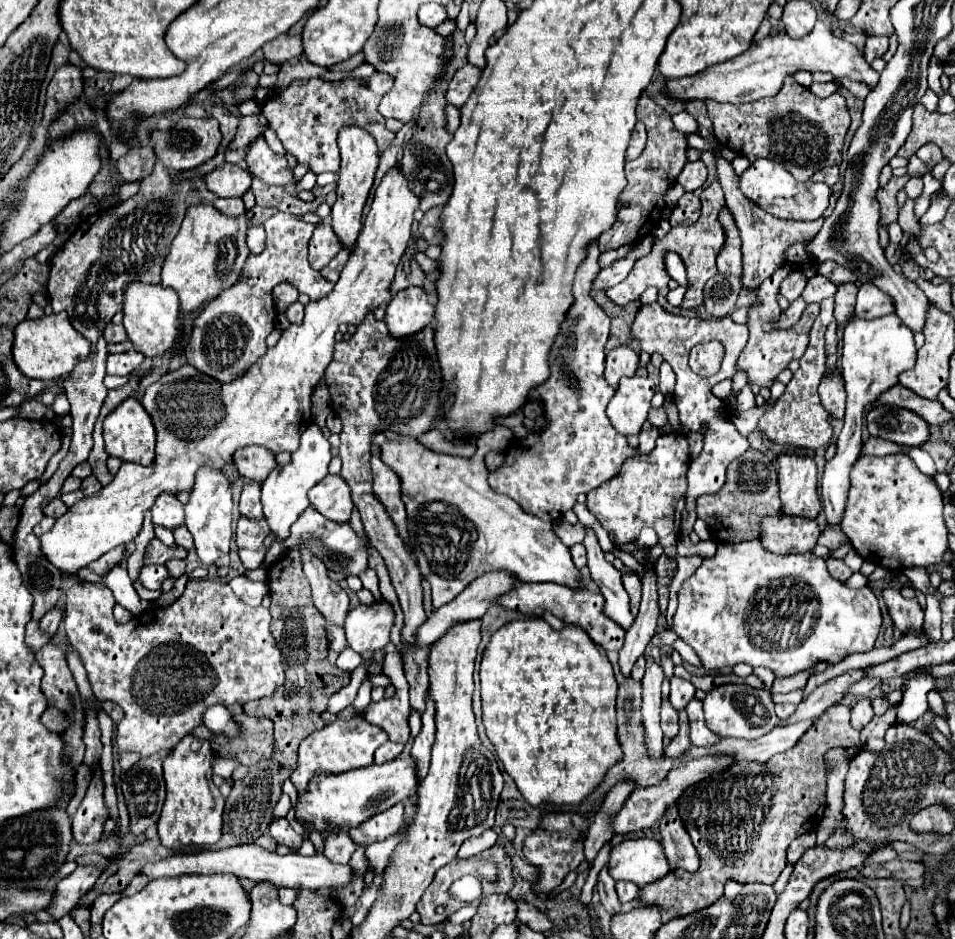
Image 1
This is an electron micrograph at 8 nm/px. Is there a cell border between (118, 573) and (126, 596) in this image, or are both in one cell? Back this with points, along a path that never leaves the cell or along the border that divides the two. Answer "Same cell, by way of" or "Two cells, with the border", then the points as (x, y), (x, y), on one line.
Same cell, by way of (122, 585)

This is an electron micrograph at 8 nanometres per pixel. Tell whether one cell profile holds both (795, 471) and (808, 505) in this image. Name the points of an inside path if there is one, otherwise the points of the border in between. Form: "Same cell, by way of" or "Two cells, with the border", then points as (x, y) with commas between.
Same cell, by way of (803, 488)

